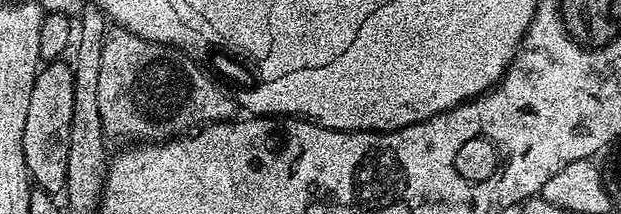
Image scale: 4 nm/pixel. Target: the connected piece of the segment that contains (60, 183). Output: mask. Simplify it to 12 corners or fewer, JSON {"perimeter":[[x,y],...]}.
{"perimeter":[[73,68],[36,72],[22,132],[33,184],[65,190]]}

